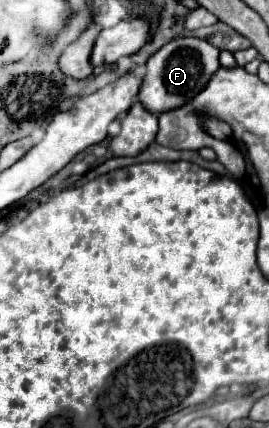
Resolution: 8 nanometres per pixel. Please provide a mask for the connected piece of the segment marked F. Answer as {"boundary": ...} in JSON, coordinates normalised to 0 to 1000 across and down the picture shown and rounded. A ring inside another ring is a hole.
{"boundary":[[[647,89],[610,103],[580,126],[543,145],[543,178],[513,220],[513,234],[572,266],[662,252],[714,234],[810,164],[810,126],[788,103],[751,89]]]}

